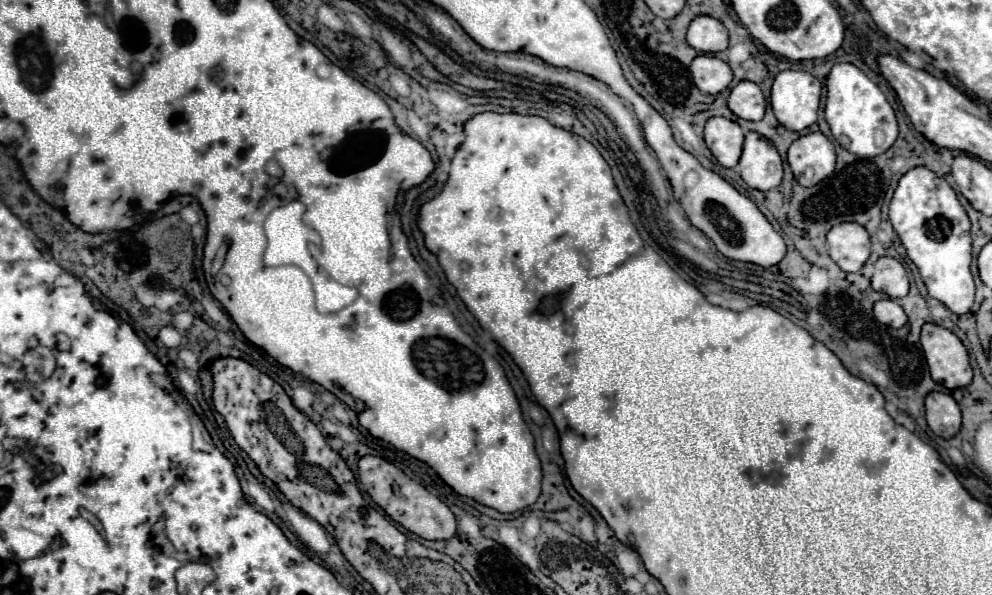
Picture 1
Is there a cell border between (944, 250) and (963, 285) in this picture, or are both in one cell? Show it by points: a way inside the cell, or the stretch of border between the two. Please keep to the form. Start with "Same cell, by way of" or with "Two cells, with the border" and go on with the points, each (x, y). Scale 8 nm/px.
Same cell, by way of (956, 283)

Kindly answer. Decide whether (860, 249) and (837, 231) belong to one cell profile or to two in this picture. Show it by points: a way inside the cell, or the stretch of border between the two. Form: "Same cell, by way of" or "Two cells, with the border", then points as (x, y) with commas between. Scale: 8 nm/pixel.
Same cell, by way of (847, 245)

